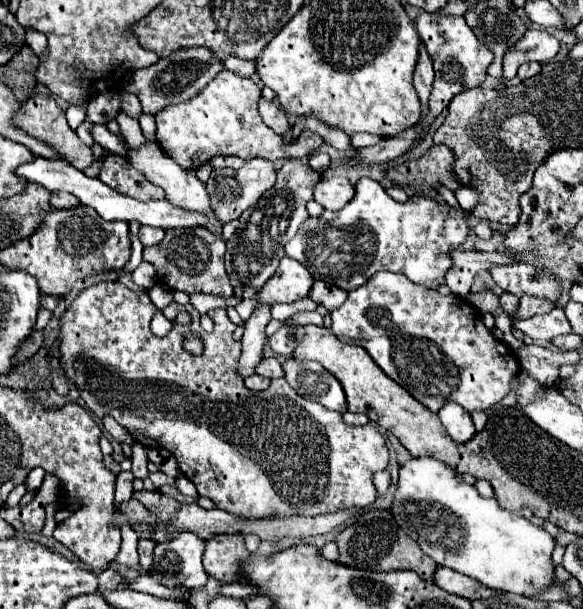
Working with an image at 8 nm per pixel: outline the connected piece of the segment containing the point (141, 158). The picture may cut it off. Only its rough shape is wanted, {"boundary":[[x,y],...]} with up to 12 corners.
{"boundary":[[157,142],[129,162],[185,210],[213,212],[205,184]]}

